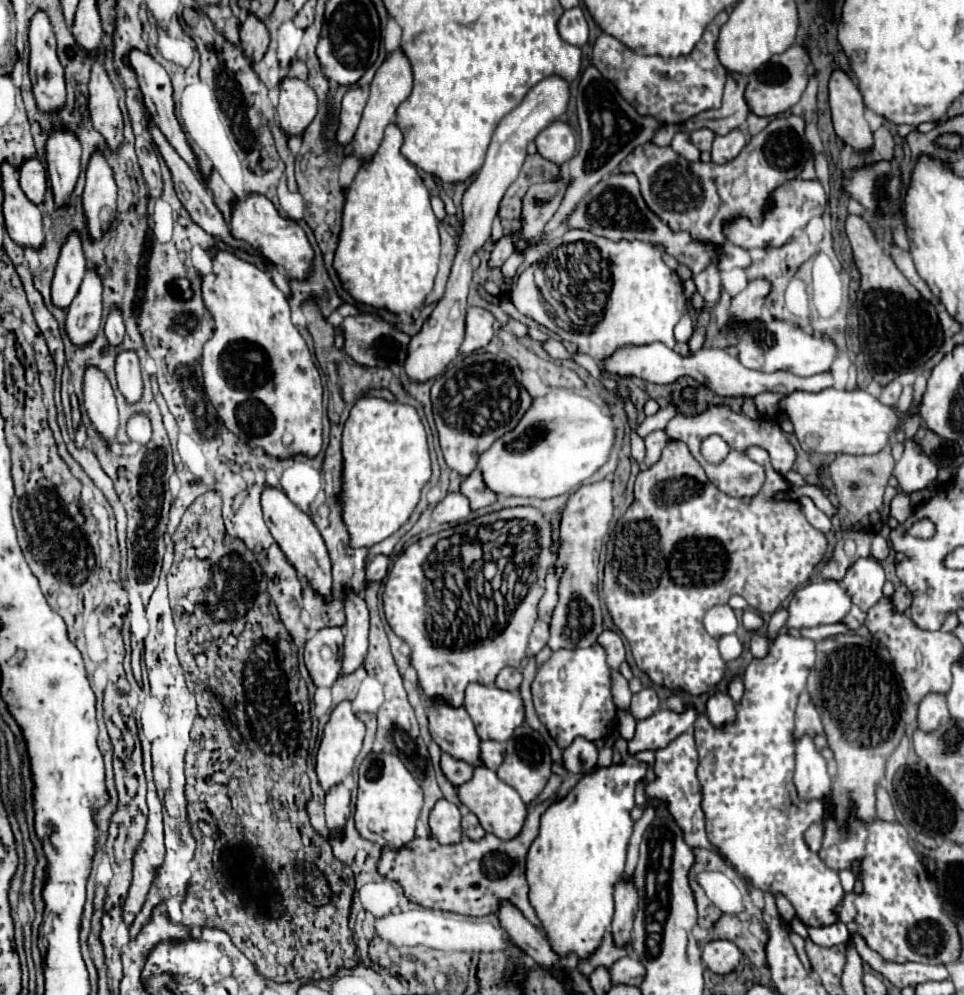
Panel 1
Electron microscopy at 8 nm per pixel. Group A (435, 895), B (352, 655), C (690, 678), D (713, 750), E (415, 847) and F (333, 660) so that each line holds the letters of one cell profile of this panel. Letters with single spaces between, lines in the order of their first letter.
A E
B
C
D
F

